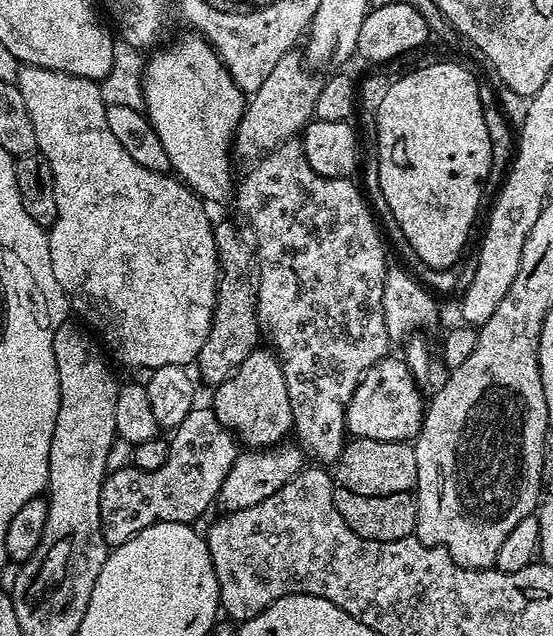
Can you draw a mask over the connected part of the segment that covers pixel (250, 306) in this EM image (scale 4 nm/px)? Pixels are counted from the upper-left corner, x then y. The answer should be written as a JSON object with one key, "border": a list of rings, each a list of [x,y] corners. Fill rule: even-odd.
{"border":[[[232,225],[215,226],[216,254],[220,260],[220,280],[216,282],[216,306],[206,335],[202,351],[198,351],[194,365],[200,368],[199,380],[205,381],[208,387],[226,383],[242,359],[250,355],[261,344],[260,324],[256,319],[256,286],[254,284],[254,249],[244,242],[244,237]],[[261,340],[261,341],[260,341]]]}

